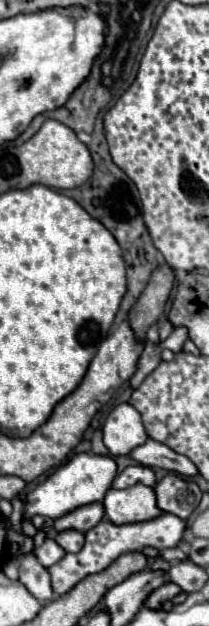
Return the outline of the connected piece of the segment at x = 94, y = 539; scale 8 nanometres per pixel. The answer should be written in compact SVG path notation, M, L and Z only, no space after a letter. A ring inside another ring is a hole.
M161 514L159 518L153 518L153 520L147 520L147 522L135 522L135 526L115 526L113 522L101 520L95 528L91 528L85 534L85 544L77 554L65 554L57 564L53 564L49 568L51 586L57 594L65 594L79 580L83 580L89 574L97 574L97 572L105 570L111 562L115 562L125 552L141 550L145 546L153 546L157 550L173 548L181 542L183 528L185 528L185 522L181 518L177 518L175 514Z

